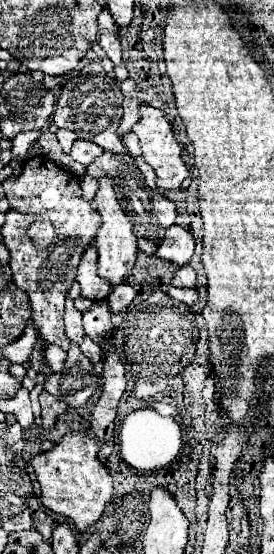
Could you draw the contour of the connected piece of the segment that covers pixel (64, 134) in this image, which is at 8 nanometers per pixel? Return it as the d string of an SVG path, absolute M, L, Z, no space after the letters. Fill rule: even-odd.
M56 130L56 138L58 138L62 150L68 154L72 144L74 144L74 140L76 140L76 134L72 130Z

